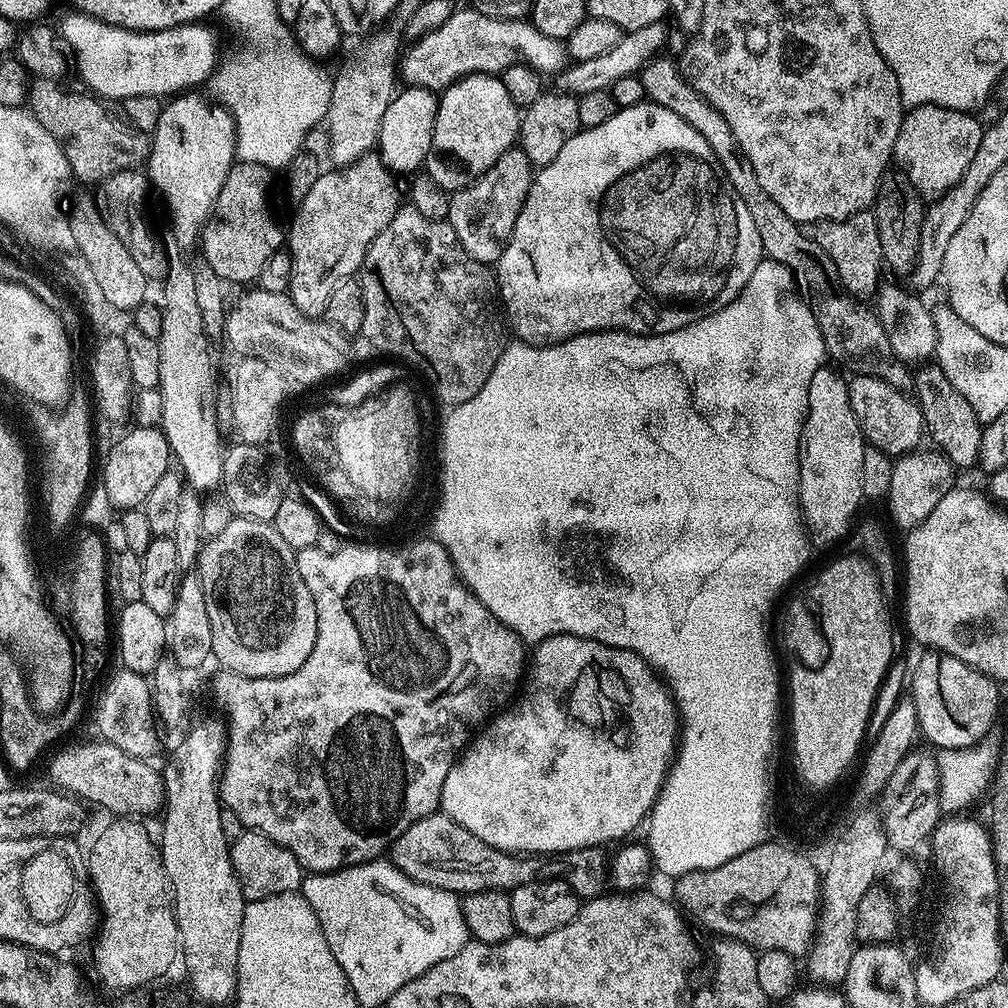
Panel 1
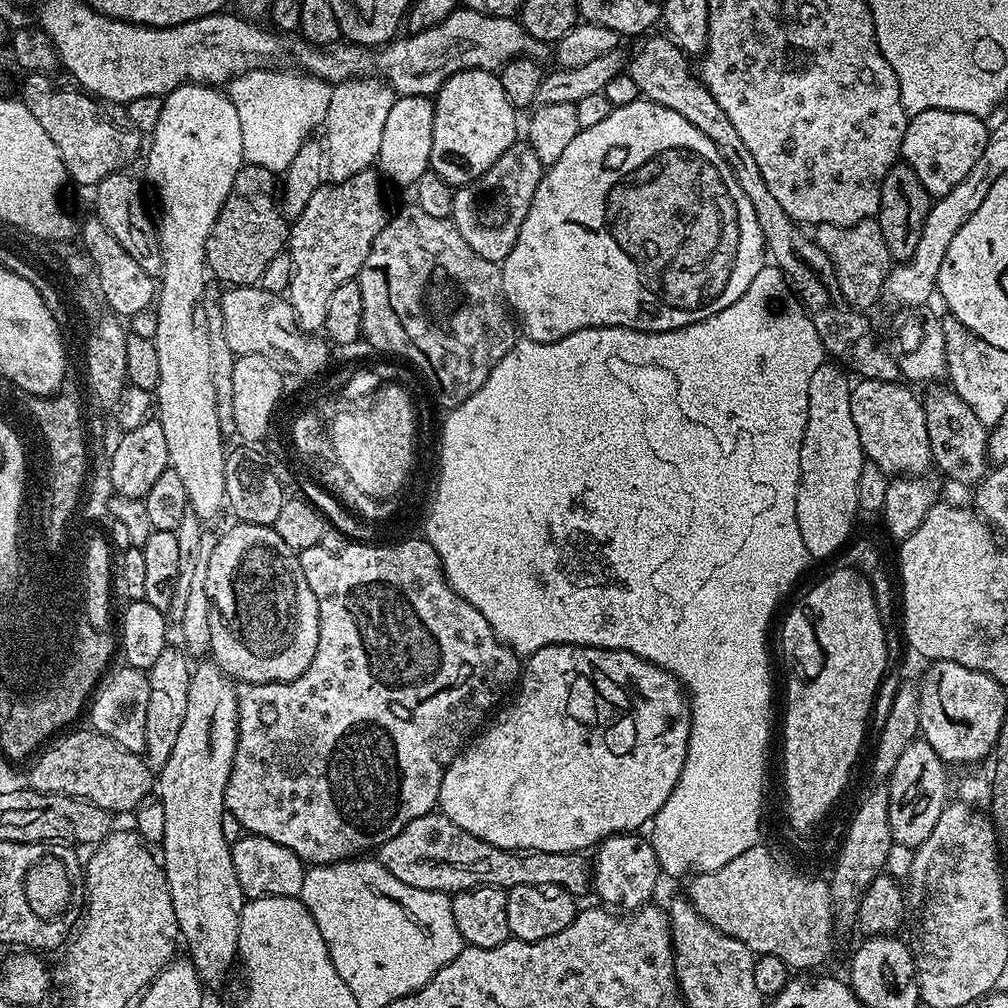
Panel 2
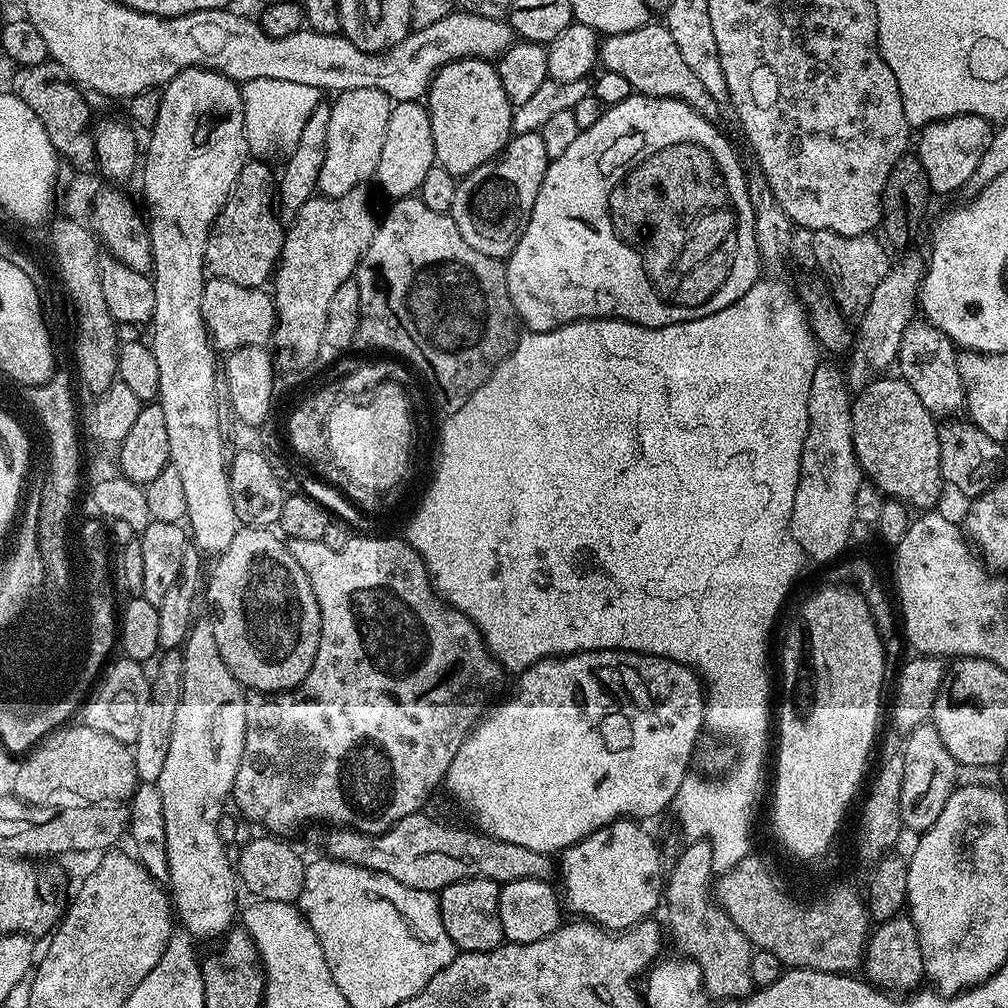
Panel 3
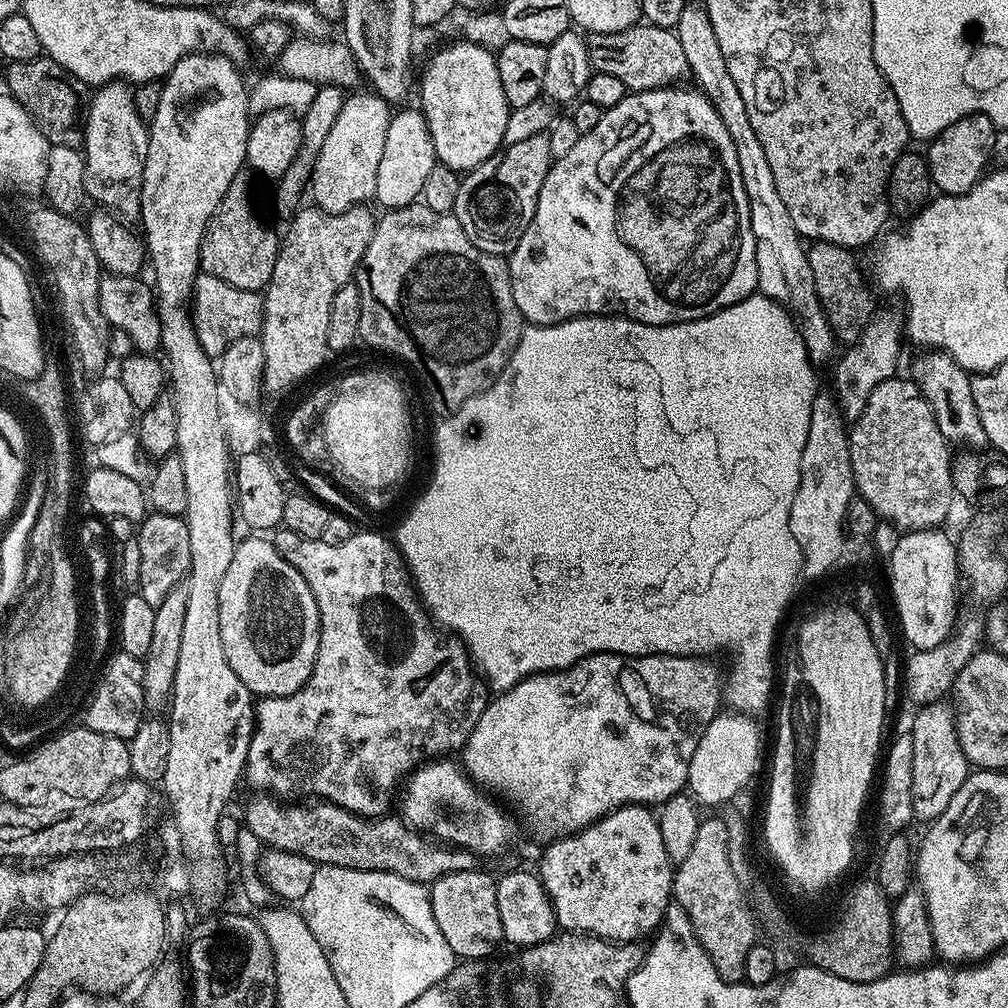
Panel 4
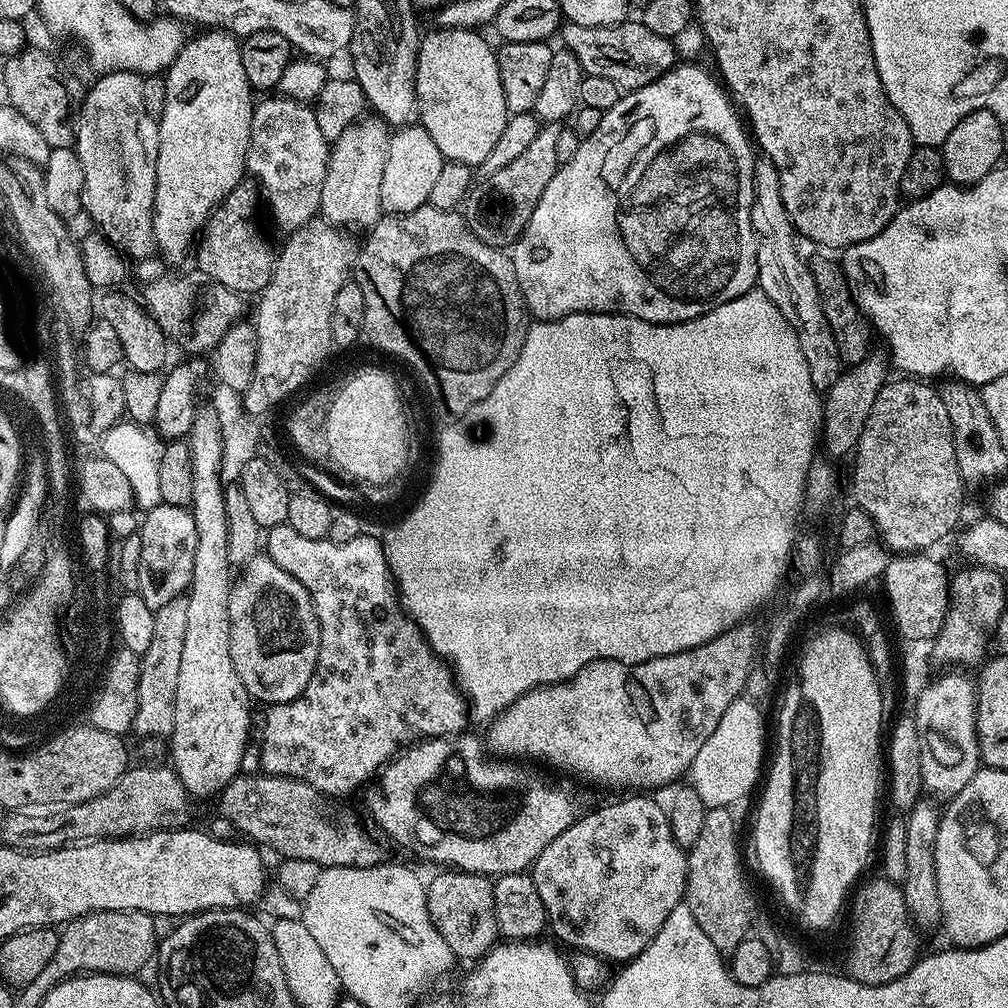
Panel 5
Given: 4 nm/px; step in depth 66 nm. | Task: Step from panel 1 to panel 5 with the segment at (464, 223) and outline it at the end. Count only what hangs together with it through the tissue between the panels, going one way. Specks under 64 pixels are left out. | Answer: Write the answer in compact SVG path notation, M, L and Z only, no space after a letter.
M548 122L539 129L537 136L526 150L519 154L514 162L489 175L488 185L480 192L476 201L473 199L472 213L467 213L468 228L482 242L504 250L516 243L530 222L530 214L534 214L534 206L538 206L538 198L542 198L542 190L550 186L550 178L554 178L558 162L558 134L561 125Z

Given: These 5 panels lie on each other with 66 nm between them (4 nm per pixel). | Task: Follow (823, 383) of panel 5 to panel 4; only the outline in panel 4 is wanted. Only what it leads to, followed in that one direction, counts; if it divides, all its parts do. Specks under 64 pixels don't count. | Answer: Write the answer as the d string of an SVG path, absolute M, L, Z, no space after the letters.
M689 2L678 18L678 26L674 30L678 42L682 42L682 51L686 54L688 71L695 87L704 93L704 97L711 102L714 110L726 125L738 153L738 164L742 170L743 185L746 186L748 202L751 206L751 229L755 238L755 264L757 289L765 296L779 301L789 311L797 322L803 345L813 365L829 362L833 359L836 347L835 333L828 316L821 306L816 294L814 272L803 239L793 218L790 217L785 202L778 192L774 181L774 172L770 162L766 159L766 152L758 140L750 123L750 116L746 113L746 104L730 70L726 67L726 60L718 47L718 38L714 38L714 26L710 26L710 18L706 14L703 3Z

